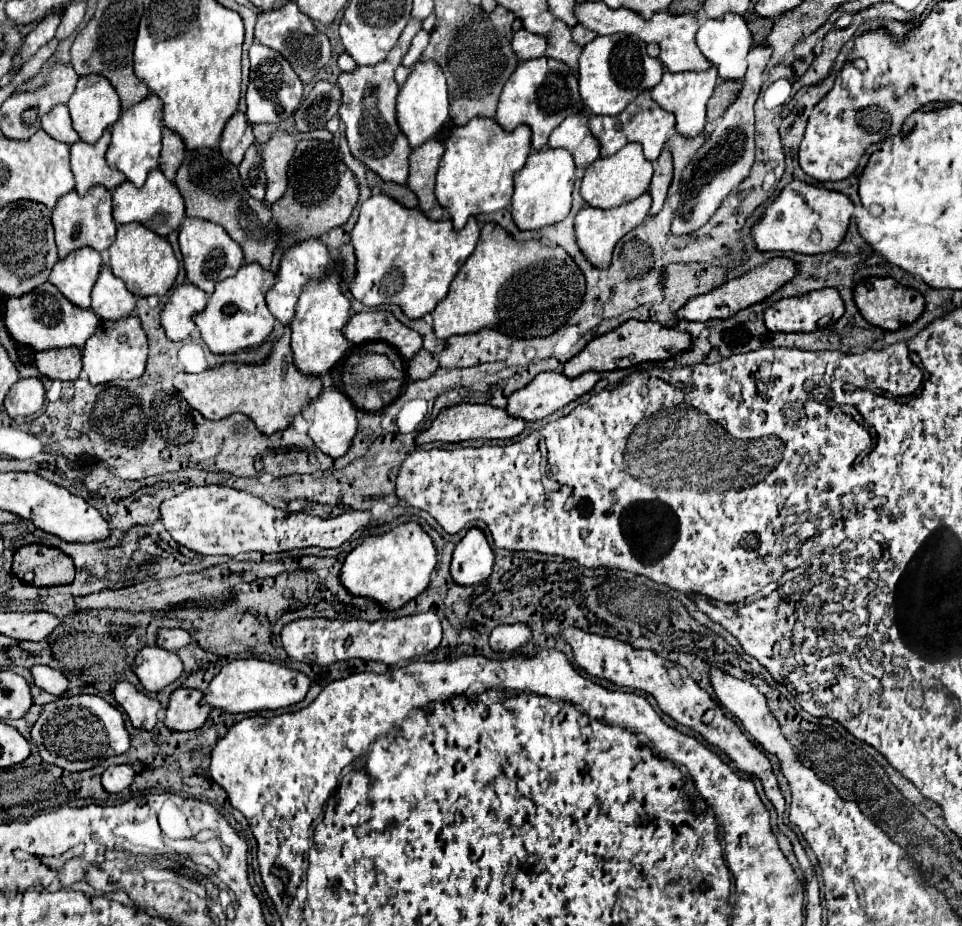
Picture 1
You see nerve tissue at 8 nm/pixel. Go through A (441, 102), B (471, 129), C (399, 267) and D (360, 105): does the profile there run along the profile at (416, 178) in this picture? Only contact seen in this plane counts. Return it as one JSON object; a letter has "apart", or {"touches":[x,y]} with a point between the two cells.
{"A":{"touches":[424,141]},"B":{"touches":[434,181]},"C":{"touches":[429,217]},"D":{"touches":[409,166]}}

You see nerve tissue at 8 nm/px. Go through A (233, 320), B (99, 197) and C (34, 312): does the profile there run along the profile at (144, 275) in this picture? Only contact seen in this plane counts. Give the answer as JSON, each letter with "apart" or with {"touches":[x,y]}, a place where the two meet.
{"A":"apart","B":{"touches":[113,240]},"C":"apart"}

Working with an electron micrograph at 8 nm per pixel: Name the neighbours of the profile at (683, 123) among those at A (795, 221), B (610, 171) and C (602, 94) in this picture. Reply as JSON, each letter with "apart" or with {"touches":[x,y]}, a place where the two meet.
{"A":"apart","B":"apart","C":{"touches":[658,81]}}

